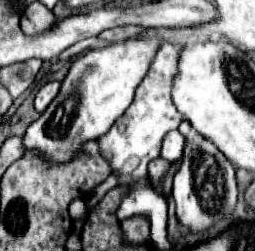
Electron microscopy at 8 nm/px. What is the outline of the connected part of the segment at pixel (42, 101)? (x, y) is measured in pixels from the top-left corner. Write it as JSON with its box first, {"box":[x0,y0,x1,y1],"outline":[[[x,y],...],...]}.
{"box":[34,82,60,112],"outline":[[[46,82],[46,84],[38,90],[38,94],[36,94],[36,100],[34,100],[36,110],[38,110],[38,112],[44,112],[46,106],[56,98],[58,90],[60,90],[60,82]]]}

